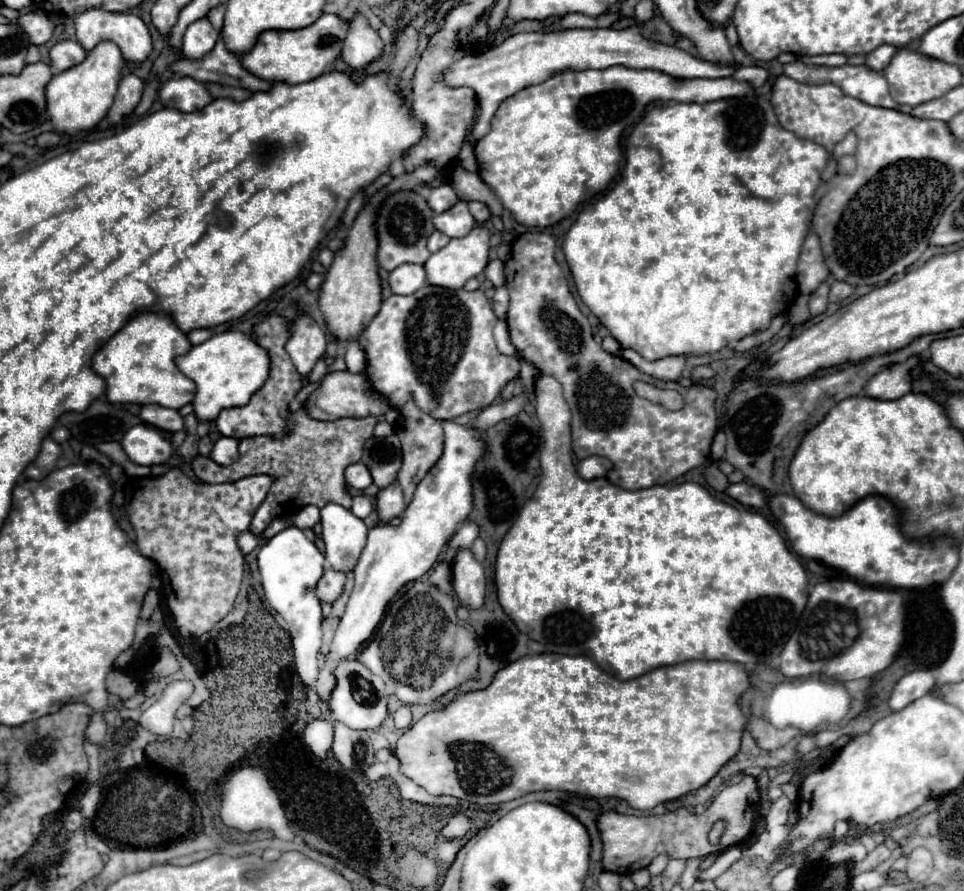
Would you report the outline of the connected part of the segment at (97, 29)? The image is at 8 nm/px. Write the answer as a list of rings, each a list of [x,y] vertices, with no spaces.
[[[85,9],[83,13],[75,15],[73,27],[75,27],[77,41],[87,51],[91,51],[99,41],[113,41],[119,45],[123,59],[127,63],[141,63],[151,53],[151,33],[149,33],[147,25],[143,23],[143,19],[133,13],[109,13],[103,9]]]

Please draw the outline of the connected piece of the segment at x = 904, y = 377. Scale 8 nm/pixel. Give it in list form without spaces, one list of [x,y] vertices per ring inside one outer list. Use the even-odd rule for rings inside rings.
[[[917,357],[885,367],[873,375],[865,385],[865,395],[871,399],[899,399],[911,391],[911,369],[919,365]]]

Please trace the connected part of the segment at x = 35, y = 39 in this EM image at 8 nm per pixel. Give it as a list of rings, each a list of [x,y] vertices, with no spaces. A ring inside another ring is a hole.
[[[25,13],[17,19],[17,25],[21,25],[21,29],[25,29],[29,41],[33,45],[41,45],[47,43],[53,37],[55,25],[49,19],[49,15],[33,15],[33,13]]]

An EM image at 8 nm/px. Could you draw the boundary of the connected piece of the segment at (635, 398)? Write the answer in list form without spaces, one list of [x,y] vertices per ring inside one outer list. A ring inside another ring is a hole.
[[[525,233],[513,243],[511,257],[505,263],[505,275],[507,275],[505,285],[511,295],[507,325],[509,325],[511,343],[523,355],[523,359],[533,363],[541,373],[555,377],[563,385],[565,401],[573,413],[571,419],[573,451],[577,459],[599,455],[599,457],[607,457],[611,463],[629,463],[629,465],[613,465],[613,469],[609,471],[609,481],[613,481],[623,489],[645,489],[653,485],[665,485],[677,479],[679,475],[687,473],[689,469],[703,465],[709,459],[709,447],[717,431],[717,413],[715,413],[717,391],[713,387],[699,383],[691,387],[683,387],[675,381],[669,383],[657,381],[637,371],[623,357],[605,353],[599,347],[599,343],[593,339],[591,325],[587,317],[579,311],[571,291],[567,289],[567,279],[553,255],[555,255],[555,239],[549,233]],[[571,365],[577,365],[577,369],[571,371]],[[635,381],[647,381],[651,385],[677,389],[685,399],[685,407],[679,411],[669,411],[663,405],[639,397],[633,389]]]

